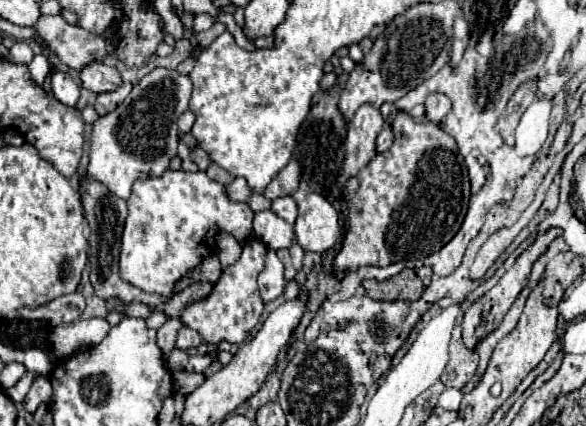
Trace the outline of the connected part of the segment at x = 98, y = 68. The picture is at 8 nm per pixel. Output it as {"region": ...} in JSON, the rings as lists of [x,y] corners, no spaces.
{"region":[[[90,63],[84,65],[78,73],[82,87],[94,93],[104,93],[104,91],[114,91],[122,85],[120,73],[114,67],[108,67],[104,63]]]}

